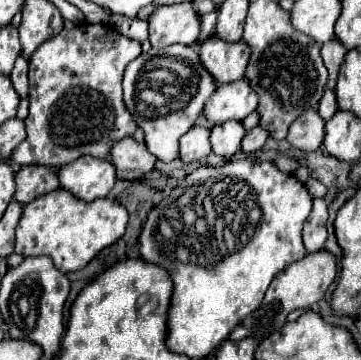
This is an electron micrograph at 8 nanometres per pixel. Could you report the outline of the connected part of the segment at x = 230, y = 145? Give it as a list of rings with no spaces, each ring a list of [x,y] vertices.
[[[225,121],[211,129],[211,147],[215,155],[231,157],[241,147],[241,139],[245,137],[245,127],[241,121]]]

